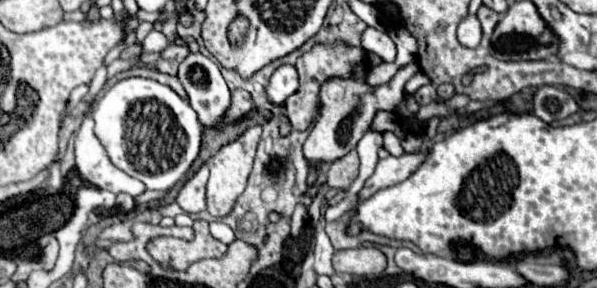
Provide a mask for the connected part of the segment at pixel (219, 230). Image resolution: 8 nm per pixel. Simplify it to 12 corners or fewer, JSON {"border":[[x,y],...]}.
{"border":[[223,221],[209,223],[211,235],[229,245],[235,241],[233,229]]}

